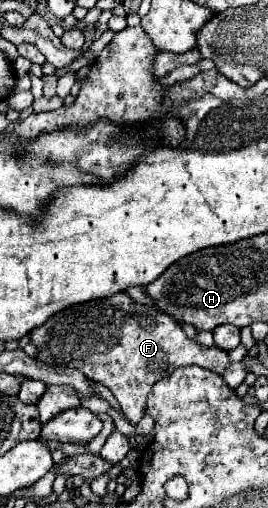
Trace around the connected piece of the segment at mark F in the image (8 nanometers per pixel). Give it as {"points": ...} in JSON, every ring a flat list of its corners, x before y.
{"points":[[126,293,78,303,56,313,44,325,30,331,30,343,38,347,40,361,80,369,92,381,108,387,130,423,138,423,144,417,152,385,176,367,200,365,222,373,230,363,226,351,188,339,178,321,160,309,132,301]]}

